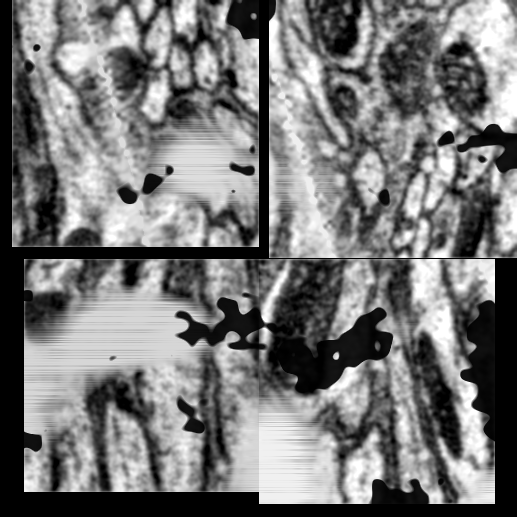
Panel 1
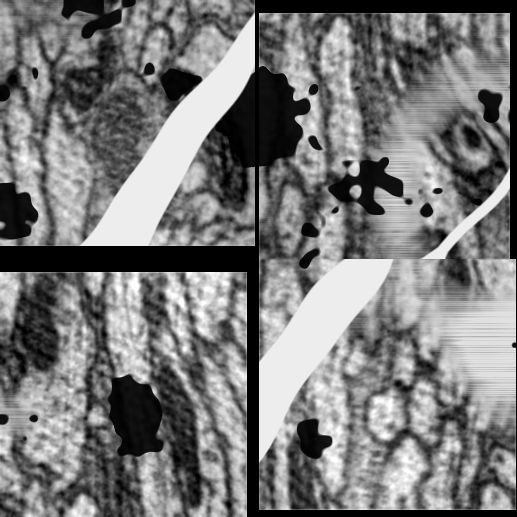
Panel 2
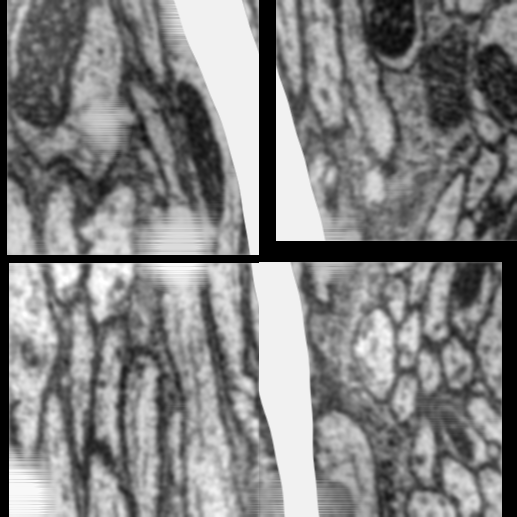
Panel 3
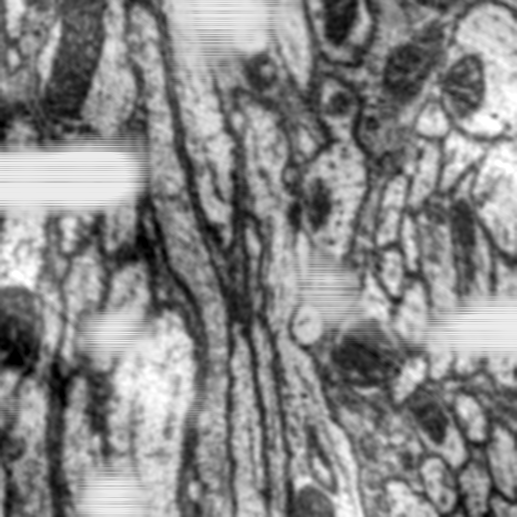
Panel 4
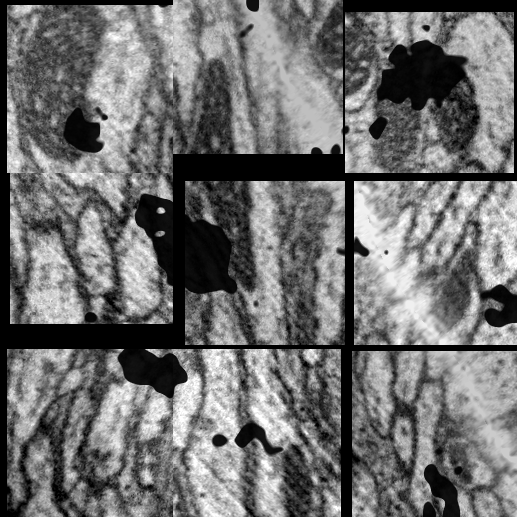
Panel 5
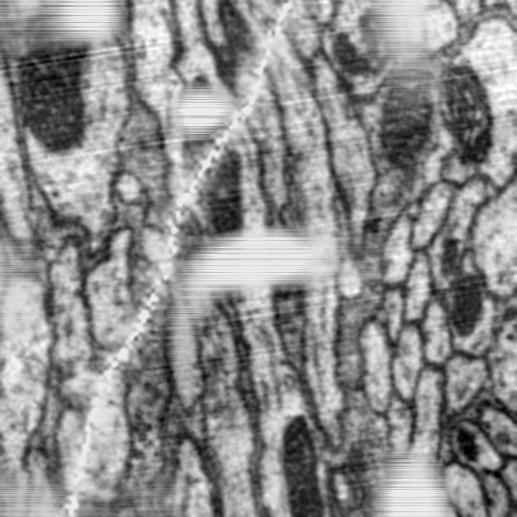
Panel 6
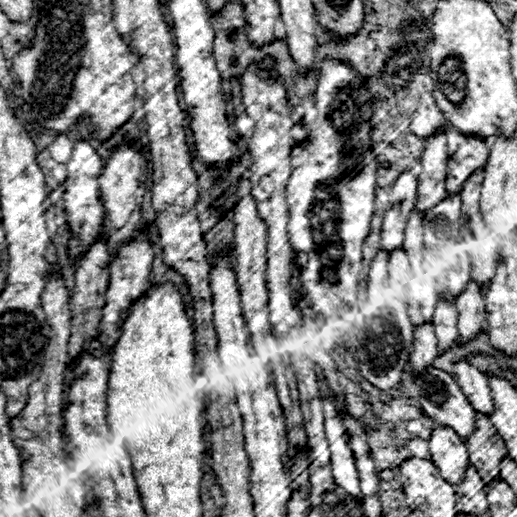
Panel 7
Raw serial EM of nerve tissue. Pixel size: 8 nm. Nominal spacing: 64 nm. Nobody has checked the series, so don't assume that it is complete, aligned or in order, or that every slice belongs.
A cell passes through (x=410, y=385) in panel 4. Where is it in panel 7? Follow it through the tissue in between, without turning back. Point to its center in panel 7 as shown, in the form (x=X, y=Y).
(x=425, y=351)

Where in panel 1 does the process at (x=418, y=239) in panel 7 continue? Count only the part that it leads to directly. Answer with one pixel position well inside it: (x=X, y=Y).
(x=421, y=244)

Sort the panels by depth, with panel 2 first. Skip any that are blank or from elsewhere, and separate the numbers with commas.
2, 6, 5, 3, 1, 4, 7

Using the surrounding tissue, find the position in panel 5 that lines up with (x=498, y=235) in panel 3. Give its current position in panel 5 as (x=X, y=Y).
(x=449, y=258)

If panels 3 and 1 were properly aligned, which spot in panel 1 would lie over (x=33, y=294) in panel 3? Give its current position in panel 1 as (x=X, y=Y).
(x=67, y=269)

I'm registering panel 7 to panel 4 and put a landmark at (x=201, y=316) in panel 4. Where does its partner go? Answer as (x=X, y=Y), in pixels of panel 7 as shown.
(x=186, y=304)

